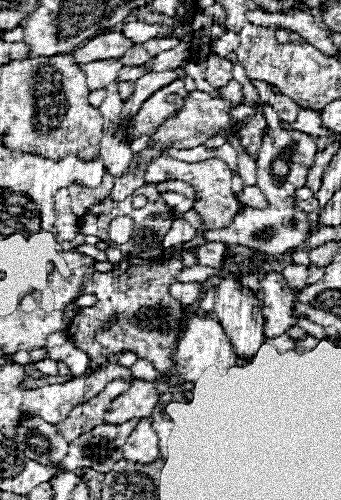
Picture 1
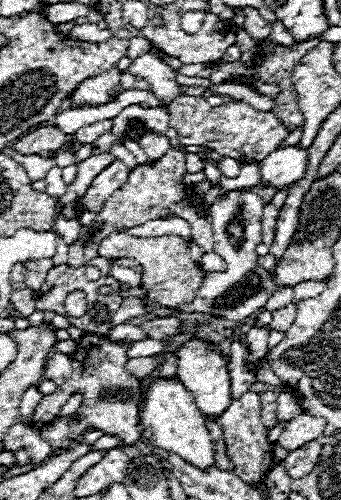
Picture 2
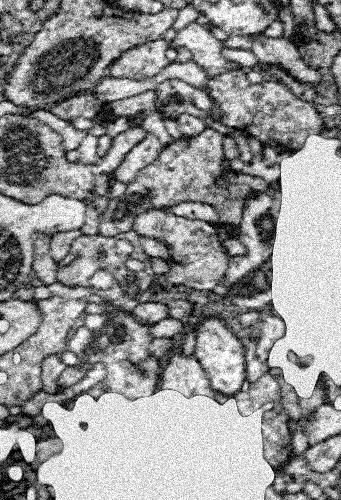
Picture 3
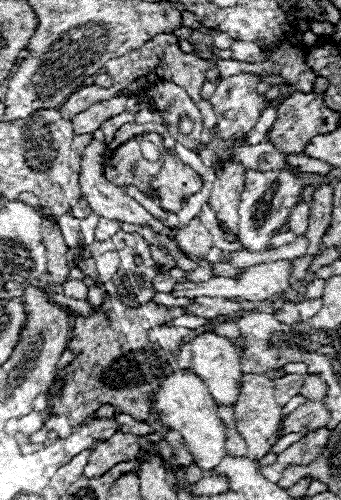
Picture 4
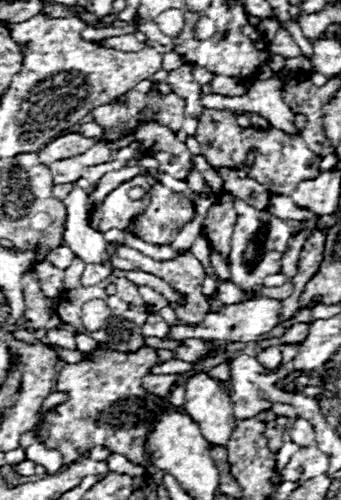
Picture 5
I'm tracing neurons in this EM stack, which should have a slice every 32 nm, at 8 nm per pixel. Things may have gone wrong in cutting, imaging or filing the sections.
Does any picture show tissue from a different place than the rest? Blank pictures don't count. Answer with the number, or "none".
none

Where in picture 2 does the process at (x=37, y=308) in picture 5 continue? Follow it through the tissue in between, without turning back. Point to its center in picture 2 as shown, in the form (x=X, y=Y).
(x=24, y=298)

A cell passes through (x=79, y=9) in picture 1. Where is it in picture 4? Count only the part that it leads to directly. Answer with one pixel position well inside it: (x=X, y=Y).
(x=76, y=38)

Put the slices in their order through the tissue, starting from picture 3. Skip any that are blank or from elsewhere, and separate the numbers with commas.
3, 2, 1, 5, 4

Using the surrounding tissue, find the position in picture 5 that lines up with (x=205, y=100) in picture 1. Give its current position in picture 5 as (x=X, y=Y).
(x=169, y=194)

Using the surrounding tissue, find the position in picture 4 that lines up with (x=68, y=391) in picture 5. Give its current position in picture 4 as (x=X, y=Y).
(x=80, y=349)

